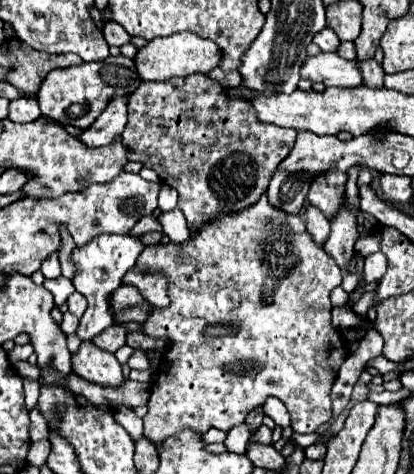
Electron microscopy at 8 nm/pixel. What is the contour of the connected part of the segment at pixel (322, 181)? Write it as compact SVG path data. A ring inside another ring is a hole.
M326 171L312 181L308 201L332 221L342 209L344 191L346 191L346 173Z

